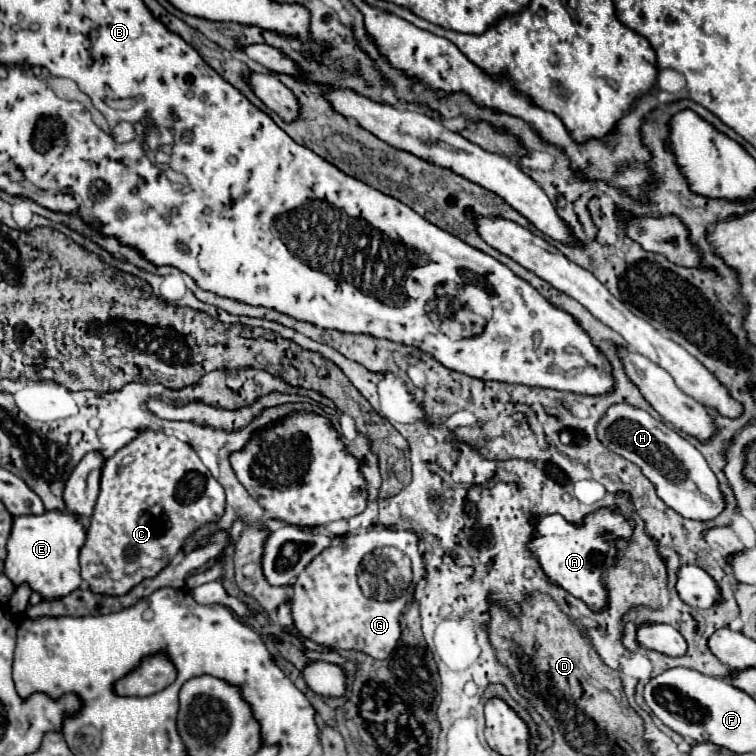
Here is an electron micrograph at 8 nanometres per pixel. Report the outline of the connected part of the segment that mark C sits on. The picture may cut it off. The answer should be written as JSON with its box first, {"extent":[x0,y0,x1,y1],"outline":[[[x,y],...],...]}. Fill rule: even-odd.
{"extent":[64,430,224,596],"outline":[[[156,430],[140,432],[136,442],[124,446],[120,458],[108,458],[106,464],[100,452],[88,452],[72,472],[70,480],[66,482],[64,500],[68,510],[76,510],[76,514],[80,516],[90,516],[94,510],[88,526],[86,542],[80,548],[82,578],[84,582],[88,582],[92,592],[110,594],[110,596],[122,596],[142,580],[154,578],[160,570],[166,568],[172,556],[176,556],[176,552],[182,548],[186,538],[200,524],[214,522],[216,518],[220,518],[220,514],[224,514],[224,488],[202,464],[198,454],[176,436],[166,436],[164,432],[156,432]],[[126,456],[134,458],[132,464],[120,466],[122,458]]]}

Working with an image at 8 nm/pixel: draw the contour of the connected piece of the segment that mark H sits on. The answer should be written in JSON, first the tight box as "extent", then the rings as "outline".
{"extent":[598,404,724,522],"outline":[[[624,404],[612,406],[598,424],[598,438],[612,452],[640,466],[656,486],[656,492],[666,502],[666,506],[670,506],[684,518],[710,522],[724,512],[724,494],[720,492],[718,478],[706,464],[704,456],[676,430],[652,418],[648,412]]]}

